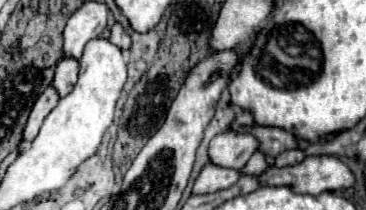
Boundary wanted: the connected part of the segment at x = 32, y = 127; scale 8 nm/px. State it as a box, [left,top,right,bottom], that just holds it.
[24,86,60,140]

